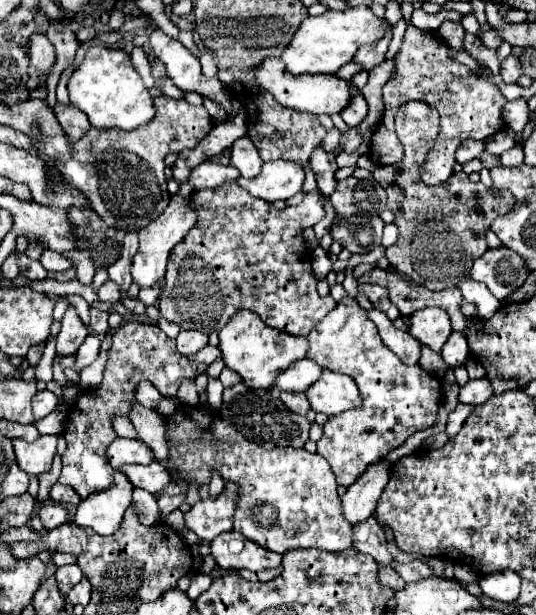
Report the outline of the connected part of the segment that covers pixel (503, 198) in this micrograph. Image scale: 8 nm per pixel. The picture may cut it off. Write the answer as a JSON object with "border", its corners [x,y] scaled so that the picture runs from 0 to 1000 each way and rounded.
{"border":[[[757,166],[746,172],[739,185],[739,215],[754,237],[754,257],[743,267],[705,270],[698,276],[698,293],[716,302],[724,338],[735,345],[735,361],[746,374],[743,393],[720,403],[720,420],[731,436],[802,472],[854,465],[866,452],[877,452],[881,426],[910,407],[903,377],[929,348],[948,345],[959,332],[951,312],[922,312],[899,296],[884,299],[869,280],[847,280],[836,296],[821,302],[787,296],[787,263],[821,215],[817,192],[817,179],[795,166]]]}

